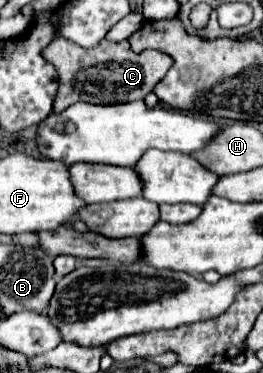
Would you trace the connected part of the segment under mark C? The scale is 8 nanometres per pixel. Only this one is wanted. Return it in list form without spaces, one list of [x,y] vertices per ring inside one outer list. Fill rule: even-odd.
[[[56,38],[48,48],[44,48],[44,58],[52,62],[60,76],[60,88],[54,100],[54,112],[66,110],[76,102],[92,102],[92,104],[118,104],[146,98],[148,92],[166,76],[172,66],[172,58],[156,50],[144,50],[142,54],[134,54],[130,50],[128,40],[124,42],[108,42],[102,40],[96,48],[80,48],[78,44]]]

